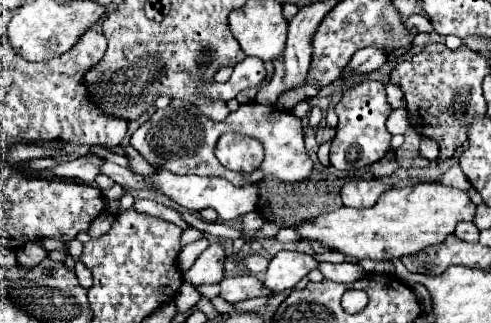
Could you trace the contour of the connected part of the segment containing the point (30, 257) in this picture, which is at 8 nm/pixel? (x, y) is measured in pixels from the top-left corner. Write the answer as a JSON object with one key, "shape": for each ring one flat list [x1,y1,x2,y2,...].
{"shape":[[28,242,26,246,16,250,18,264,22,266,36,266,42,258,46,258,46,250,40,246,40,242]]}

